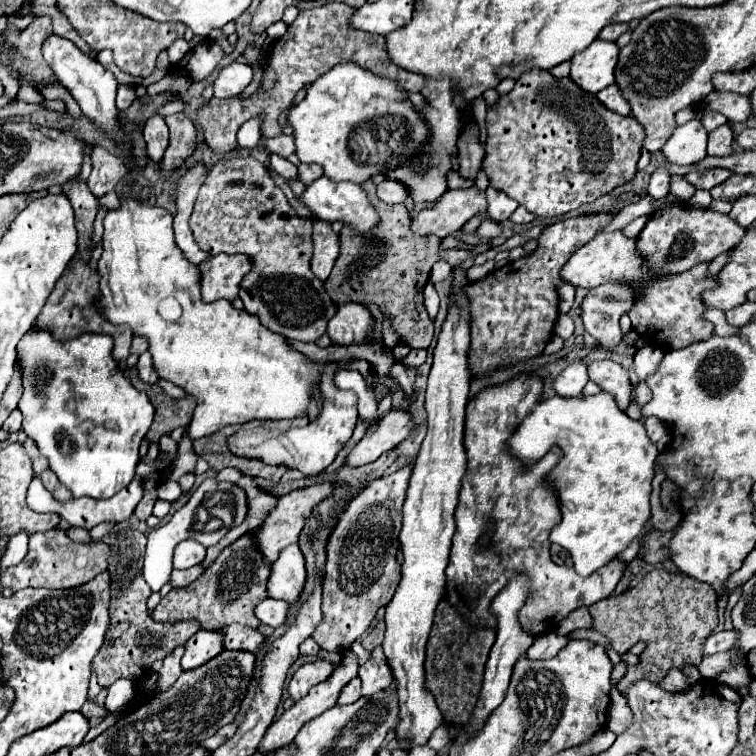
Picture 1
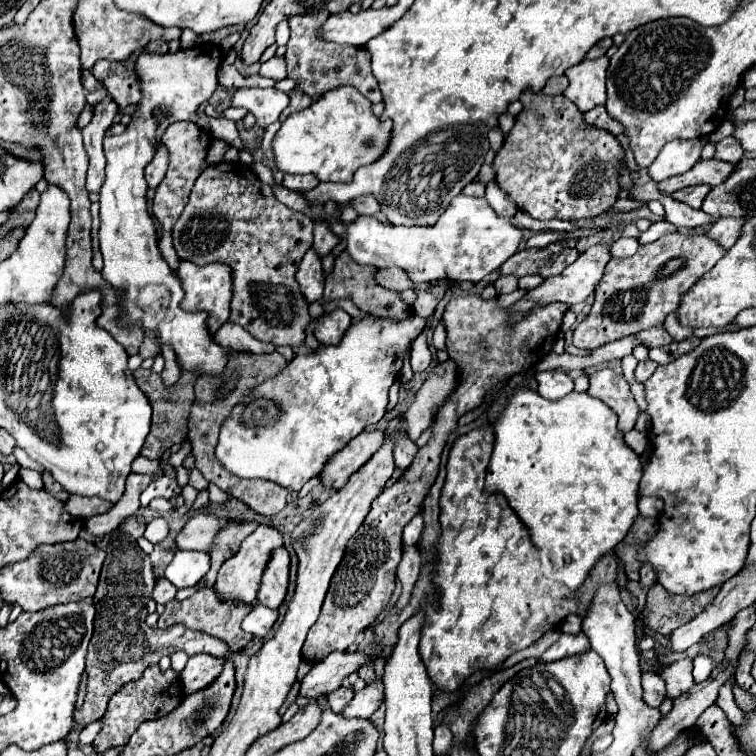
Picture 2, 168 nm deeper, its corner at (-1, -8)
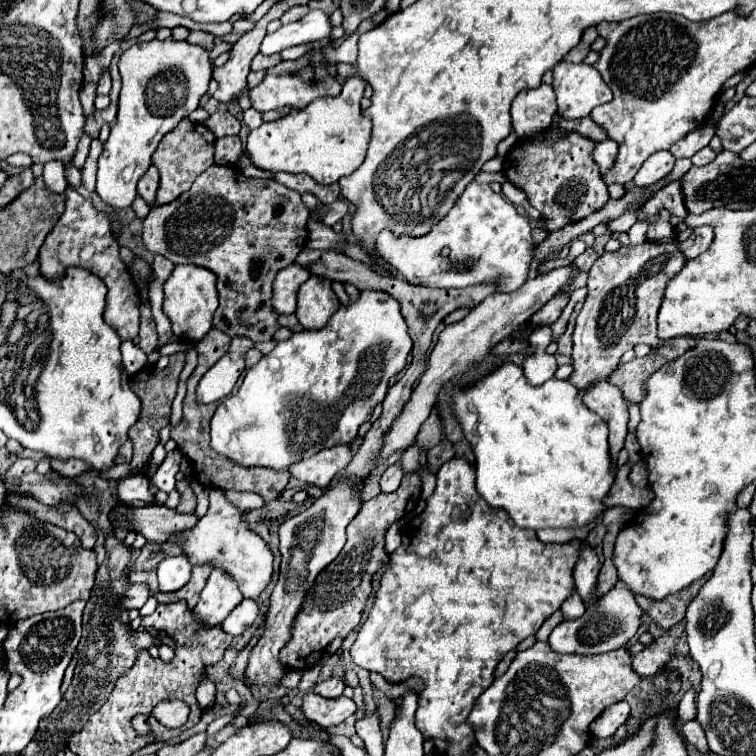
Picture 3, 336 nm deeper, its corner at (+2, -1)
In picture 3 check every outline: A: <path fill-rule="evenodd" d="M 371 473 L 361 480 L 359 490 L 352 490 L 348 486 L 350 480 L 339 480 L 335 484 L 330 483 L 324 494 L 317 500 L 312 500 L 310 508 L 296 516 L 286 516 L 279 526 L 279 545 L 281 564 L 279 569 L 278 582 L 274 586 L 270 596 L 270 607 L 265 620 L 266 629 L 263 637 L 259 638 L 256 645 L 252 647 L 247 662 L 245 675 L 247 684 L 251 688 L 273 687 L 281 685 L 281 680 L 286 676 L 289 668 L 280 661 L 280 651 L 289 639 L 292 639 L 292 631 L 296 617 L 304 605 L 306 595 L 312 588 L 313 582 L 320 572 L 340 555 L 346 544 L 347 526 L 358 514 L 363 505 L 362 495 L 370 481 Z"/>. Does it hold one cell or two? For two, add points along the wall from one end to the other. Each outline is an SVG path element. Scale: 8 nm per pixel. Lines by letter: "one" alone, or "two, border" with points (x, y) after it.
A: one

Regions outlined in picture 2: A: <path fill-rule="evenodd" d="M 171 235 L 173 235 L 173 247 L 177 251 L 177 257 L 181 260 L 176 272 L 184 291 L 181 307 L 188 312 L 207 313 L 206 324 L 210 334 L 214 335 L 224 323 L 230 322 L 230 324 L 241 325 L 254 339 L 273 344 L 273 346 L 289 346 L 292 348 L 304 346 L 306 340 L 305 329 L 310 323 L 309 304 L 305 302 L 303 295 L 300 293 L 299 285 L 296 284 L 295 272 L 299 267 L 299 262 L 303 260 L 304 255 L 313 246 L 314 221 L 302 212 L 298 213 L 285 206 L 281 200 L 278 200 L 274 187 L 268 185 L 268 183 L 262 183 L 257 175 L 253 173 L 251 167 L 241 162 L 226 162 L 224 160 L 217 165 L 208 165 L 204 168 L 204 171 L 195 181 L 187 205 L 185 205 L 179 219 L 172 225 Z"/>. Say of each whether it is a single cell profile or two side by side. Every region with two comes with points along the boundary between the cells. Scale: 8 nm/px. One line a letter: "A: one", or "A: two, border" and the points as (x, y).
A: two, border (181, 261), (189, 260), (200, 265), (222, 262), (230, 269), (232, 285), (228, 321)

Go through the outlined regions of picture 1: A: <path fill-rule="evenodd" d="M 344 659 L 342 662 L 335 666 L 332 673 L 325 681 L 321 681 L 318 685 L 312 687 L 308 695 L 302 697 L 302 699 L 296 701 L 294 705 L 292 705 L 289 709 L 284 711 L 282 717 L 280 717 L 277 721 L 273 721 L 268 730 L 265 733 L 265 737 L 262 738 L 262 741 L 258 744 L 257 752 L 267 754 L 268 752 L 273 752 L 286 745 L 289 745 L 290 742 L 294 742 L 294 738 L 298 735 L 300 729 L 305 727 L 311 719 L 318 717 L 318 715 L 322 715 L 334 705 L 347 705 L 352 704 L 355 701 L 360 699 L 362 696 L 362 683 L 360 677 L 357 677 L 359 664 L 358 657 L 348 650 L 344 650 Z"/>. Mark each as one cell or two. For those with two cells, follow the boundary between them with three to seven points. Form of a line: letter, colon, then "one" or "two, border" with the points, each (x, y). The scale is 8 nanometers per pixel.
A: two, border (356, 676), (341, 689), (336, 701), (337, 703)

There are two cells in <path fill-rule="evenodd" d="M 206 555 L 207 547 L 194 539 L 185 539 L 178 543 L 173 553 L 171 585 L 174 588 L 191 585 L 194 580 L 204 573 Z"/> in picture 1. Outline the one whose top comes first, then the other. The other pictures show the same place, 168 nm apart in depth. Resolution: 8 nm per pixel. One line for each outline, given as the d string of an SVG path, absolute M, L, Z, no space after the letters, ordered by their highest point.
M185 539L178 543L173 553L173 569L189 569L205 562L207 547L194 539Z
M201 562L199 565L189 567L189 569L173 569L170 576L171 585L175 587L187 587L191 585L202 573L204 573L204 563Z

